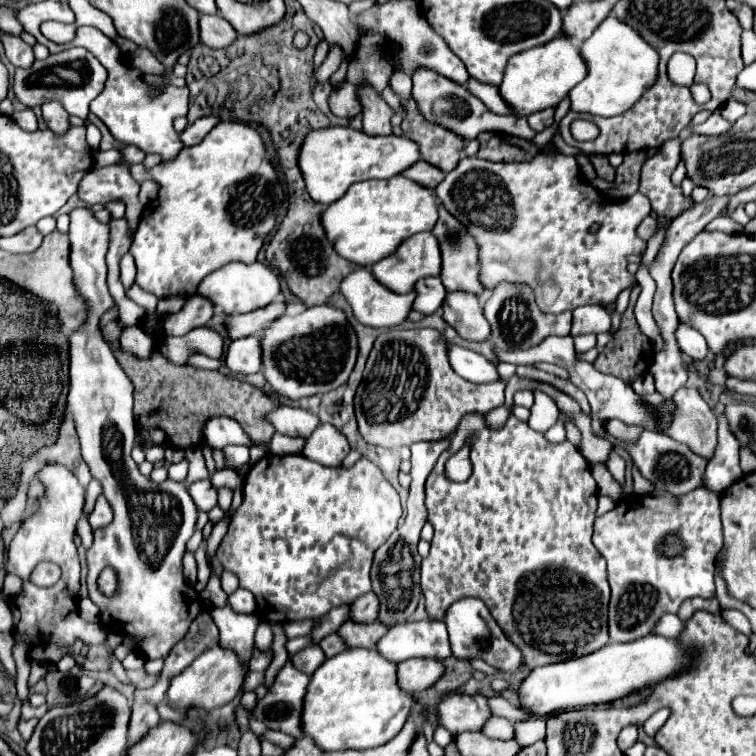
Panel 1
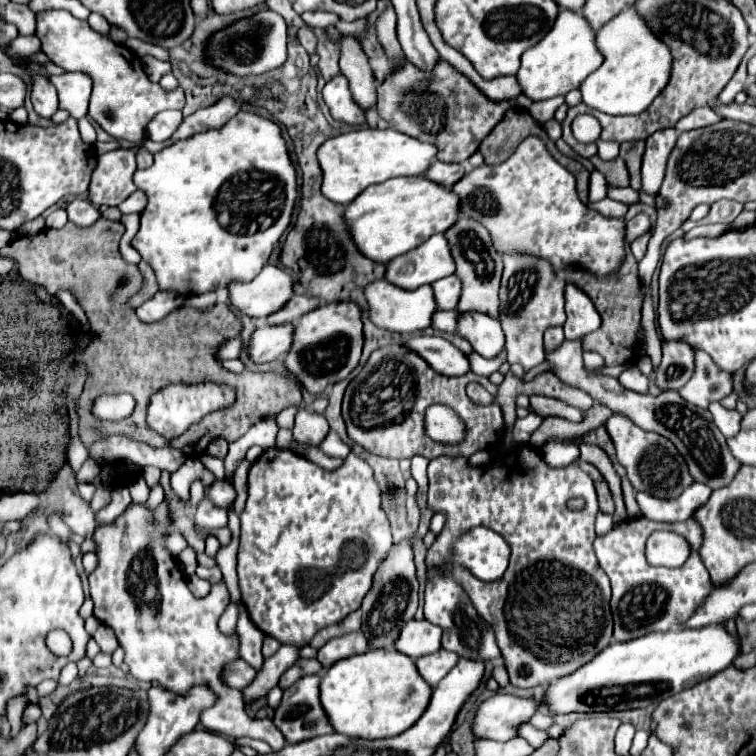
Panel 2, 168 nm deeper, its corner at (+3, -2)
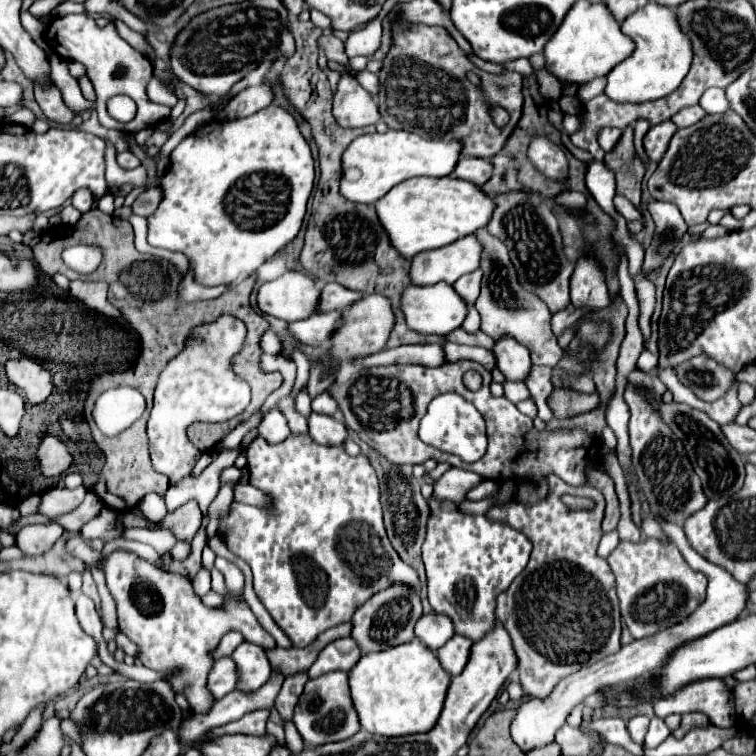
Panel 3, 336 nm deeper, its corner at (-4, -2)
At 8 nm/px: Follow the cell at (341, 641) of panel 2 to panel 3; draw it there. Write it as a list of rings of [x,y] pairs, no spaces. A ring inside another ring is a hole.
[[[347,636],[347,638],[333,640],[321,650],[315,664],[309,668],[309,678],[317,678],[333,670],[349,672],[359,662],[359,658],[361,658],[361,650],[357,650],[357,644],[353,642],[353,638]]]

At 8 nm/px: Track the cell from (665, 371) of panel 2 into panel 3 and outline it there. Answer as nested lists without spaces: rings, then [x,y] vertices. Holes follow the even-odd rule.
[[[699,354],[697,358],[681,364],[675,372],[679,380],[705,402],[725,396],[729,386],[735,382],[735,372],[707,354]]]

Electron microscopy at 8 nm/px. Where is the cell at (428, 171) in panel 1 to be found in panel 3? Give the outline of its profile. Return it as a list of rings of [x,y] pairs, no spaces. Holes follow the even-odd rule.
[[[461,158],[453,176],[463,180],[473,180],[477,186],[483,186],[493,176],[493,164],[485,158]]]

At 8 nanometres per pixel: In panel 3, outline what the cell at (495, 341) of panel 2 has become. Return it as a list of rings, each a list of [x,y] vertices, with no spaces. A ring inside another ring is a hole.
[[[505,338],[505,342],[495,344],[495,358],[499,370],[511,382],[525,382],[531,372],[529,350],[519,342],[513,342],[513,338]]]

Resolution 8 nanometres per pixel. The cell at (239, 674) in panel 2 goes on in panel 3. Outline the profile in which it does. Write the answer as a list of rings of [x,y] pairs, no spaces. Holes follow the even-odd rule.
[[[221,658],[209,670],[207,688],[213,694],[213,698],[223,698],[225,694],[235,690],[235,678],[237,678],[237,672],[233,670],[233,660]]]

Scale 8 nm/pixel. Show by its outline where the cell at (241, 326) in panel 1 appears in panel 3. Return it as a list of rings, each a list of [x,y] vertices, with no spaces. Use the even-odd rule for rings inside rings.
[[[337,282],[325,284],[323,294],[321,294],[321,306],[319,312],[329,312],[329,310],[349,310],[351,304],[355,304],[357,300],[361,300],[365,294],[357,292],[357,290],[349,290]]]

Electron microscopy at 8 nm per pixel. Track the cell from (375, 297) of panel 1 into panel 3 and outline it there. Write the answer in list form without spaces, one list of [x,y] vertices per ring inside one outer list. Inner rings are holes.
[[[439,282],[435,286],[409,286],[409,290],[405,290],[403,296],[403,312],[407,318],[407,326],[411,330],[421,334],[447,336],[449,332],[461,328],[467,316],[467,302],[447,282]]]

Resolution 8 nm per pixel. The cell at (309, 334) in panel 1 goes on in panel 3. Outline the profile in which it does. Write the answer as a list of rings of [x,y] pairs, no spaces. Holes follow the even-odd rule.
[[[369,294],[365,296],[361,302],[355,302],[349,312],[343,314],[343,322],[337,328],[337,334],[333,334],[331,338],[331,360],[335,364],[341,362],[351,362],[353,358],[359,356],[369,356],[373,352],[379,352],[387,346],[389,334],[395,326],[395,312],[393,312],[393,304],[387,296],[381,294]]]

